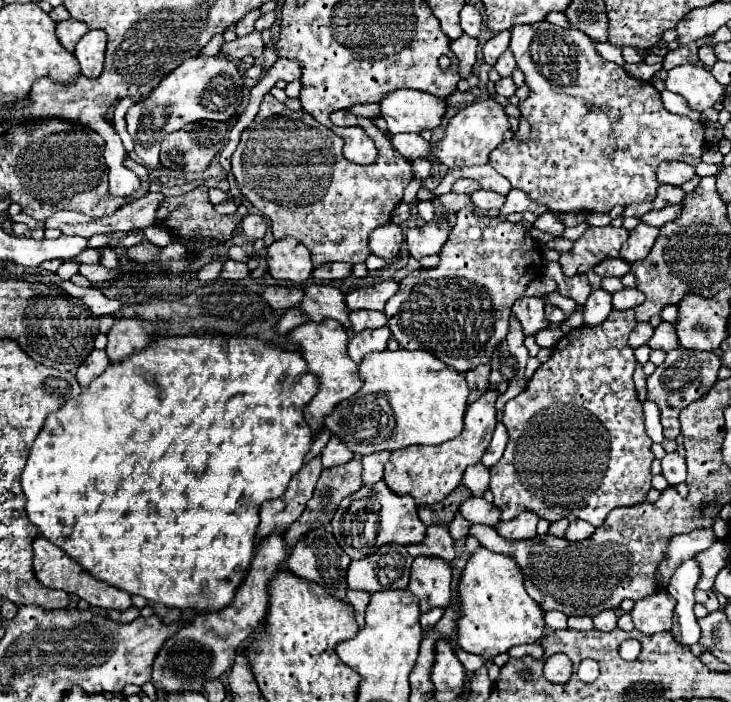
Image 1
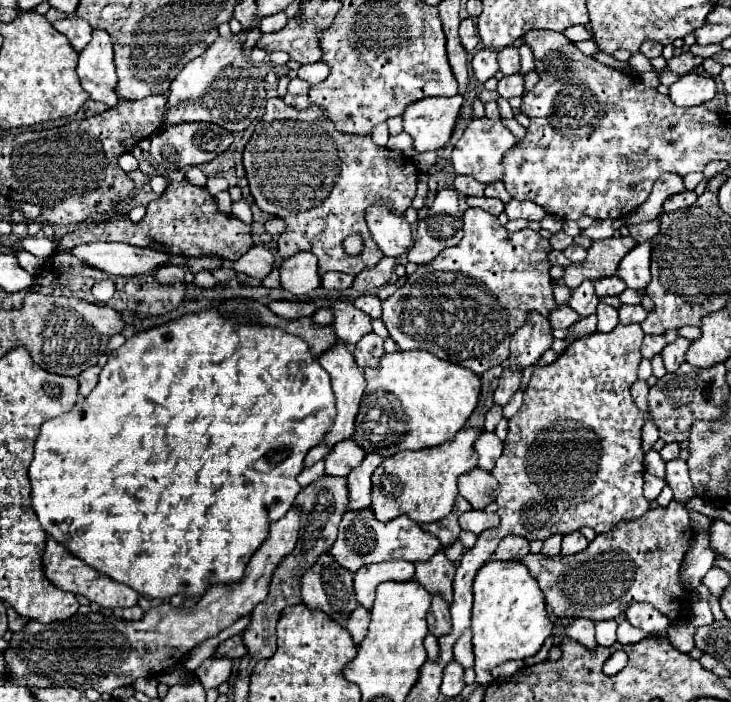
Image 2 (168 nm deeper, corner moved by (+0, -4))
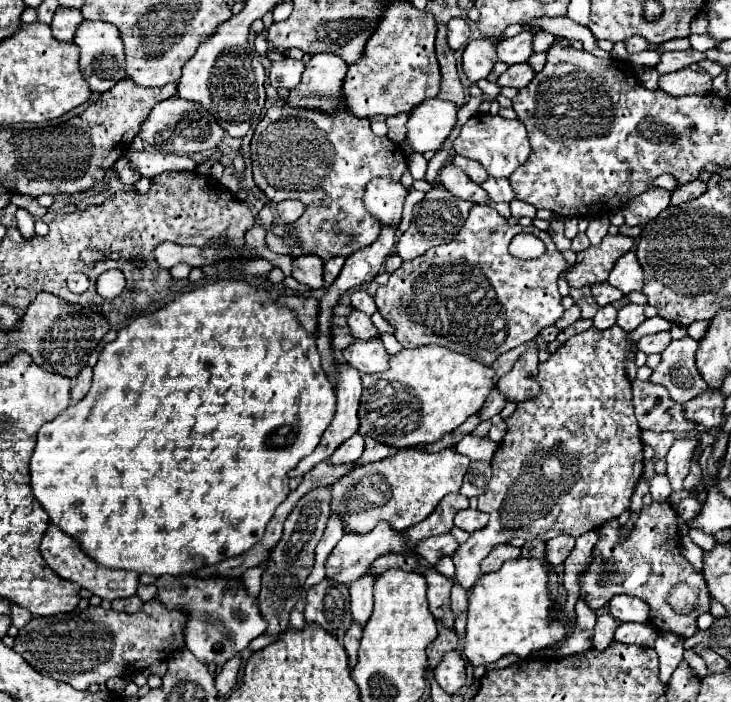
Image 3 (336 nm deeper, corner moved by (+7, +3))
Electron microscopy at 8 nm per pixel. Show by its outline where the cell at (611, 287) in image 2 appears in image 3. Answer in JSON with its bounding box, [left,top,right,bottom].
[592,281,624,305]

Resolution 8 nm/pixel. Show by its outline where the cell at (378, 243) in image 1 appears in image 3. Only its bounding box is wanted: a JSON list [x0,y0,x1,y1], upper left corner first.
[364,177,408,225]

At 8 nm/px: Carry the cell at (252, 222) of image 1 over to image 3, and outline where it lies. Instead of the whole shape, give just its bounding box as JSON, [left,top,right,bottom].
[276,201,304,223]

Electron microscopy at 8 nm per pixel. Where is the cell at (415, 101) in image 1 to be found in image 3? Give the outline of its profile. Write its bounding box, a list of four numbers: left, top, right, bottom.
[406,97,458,151]

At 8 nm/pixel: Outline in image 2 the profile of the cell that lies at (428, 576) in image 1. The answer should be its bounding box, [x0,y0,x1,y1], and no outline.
[427,596,451,640]

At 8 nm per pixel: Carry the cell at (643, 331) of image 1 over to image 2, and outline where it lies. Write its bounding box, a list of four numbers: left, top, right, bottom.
[641,336,667,358]

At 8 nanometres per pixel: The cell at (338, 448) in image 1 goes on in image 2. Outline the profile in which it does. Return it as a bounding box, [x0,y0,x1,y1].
[325,440,365,476]

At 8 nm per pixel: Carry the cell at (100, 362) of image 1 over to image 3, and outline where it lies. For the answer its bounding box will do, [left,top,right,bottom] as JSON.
[72,365,92,403]

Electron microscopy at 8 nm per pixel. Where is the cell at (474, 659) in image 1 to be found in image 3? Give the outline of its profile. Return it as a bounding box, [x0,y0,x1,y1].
[452,583,468,617]

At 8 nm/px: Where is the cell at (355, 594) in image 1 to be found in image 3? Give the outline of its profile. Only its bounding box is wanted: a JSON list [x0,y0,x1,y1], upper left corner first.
[342,621,362,667]

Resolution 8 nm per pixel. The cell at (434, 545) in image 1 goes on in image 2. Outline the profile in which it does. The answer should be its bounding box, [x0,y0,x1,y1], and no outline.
[415,550,455,604]

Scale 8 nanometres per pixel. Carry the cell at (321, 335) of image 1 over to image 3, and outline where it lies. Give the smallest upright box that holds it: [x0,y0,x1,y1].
[290,363,360,477]

